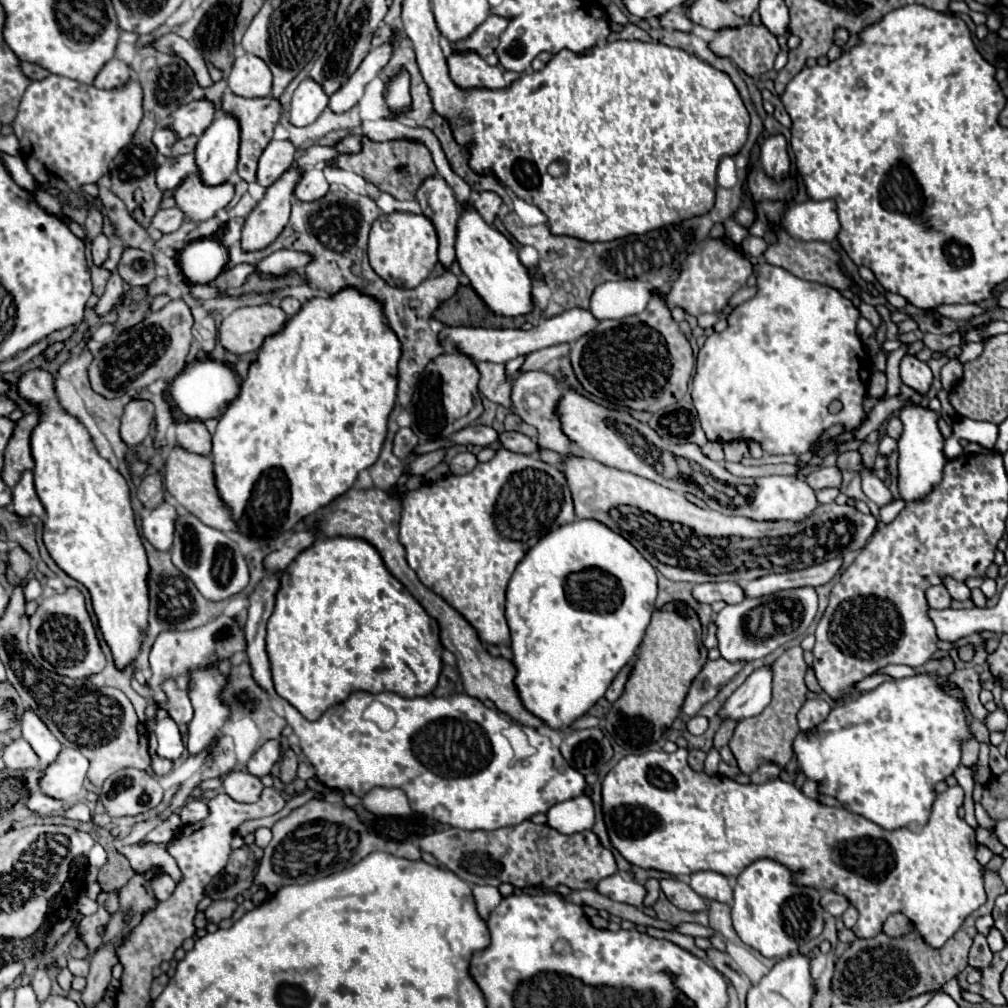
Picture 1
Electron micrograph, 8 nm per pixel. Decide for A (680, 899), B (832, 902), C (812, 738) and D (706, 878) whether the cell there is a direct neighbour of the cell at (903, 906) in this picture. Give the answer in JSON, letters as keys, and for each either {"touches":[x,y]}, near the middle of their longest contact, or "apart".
{"A":{"touches":[677,876]},"B":{"touches":[838,893]},"C":{"touches":[884,827]},"D":{"touches":[711,871]}}

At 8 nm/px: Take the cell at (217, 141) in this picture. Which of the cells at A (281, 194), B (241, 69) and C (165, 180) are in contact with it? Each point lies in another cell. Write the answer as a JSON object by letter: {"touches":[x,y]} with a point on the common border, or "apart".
{"A":"apart","B":"apart","C":{"touches":[195,163]}}

